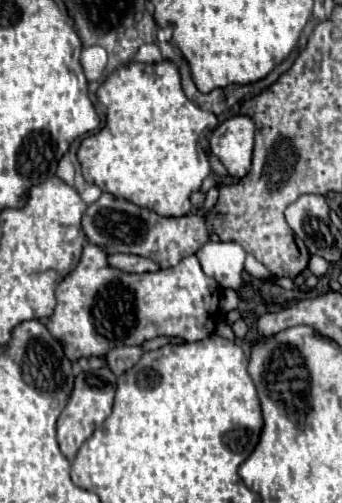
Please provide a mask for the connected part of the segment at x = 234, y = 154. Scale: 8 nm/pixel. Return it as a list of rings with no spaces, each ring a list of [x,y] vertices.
[[[244,115],[230,117],[212,131],[210,149],[232,177],[244,177],[250,169],[254,131],[254,121]]]

